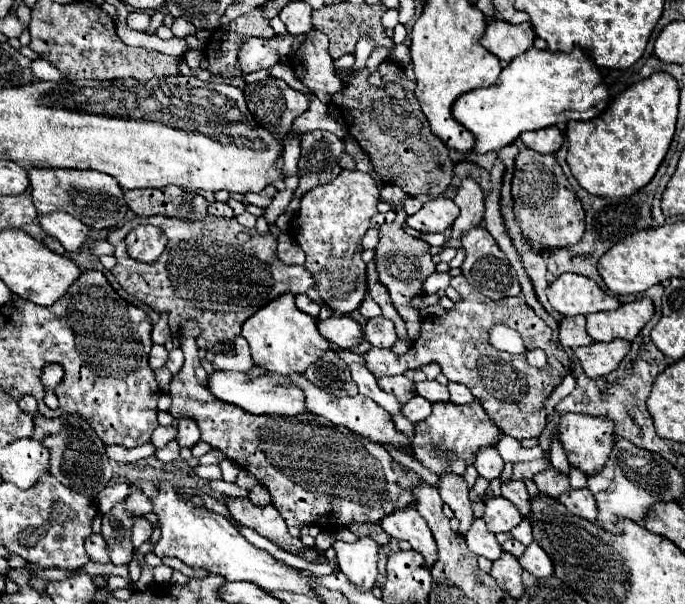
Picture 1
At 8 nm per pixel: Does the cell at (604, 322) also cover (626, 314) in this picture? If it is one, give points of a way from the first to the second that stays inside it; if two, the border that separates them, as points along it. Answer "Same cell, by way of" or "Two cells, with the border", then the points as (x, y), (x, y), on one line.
Same cell, by way of (617, 322)

